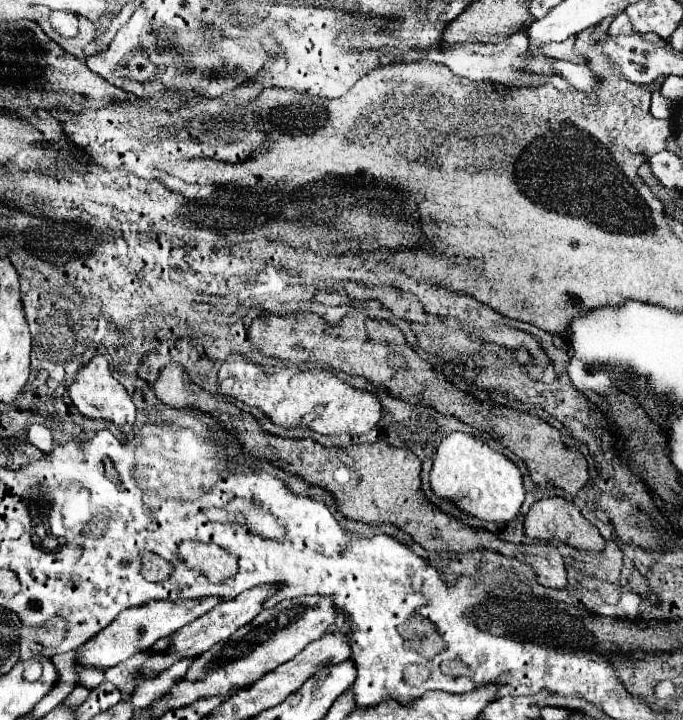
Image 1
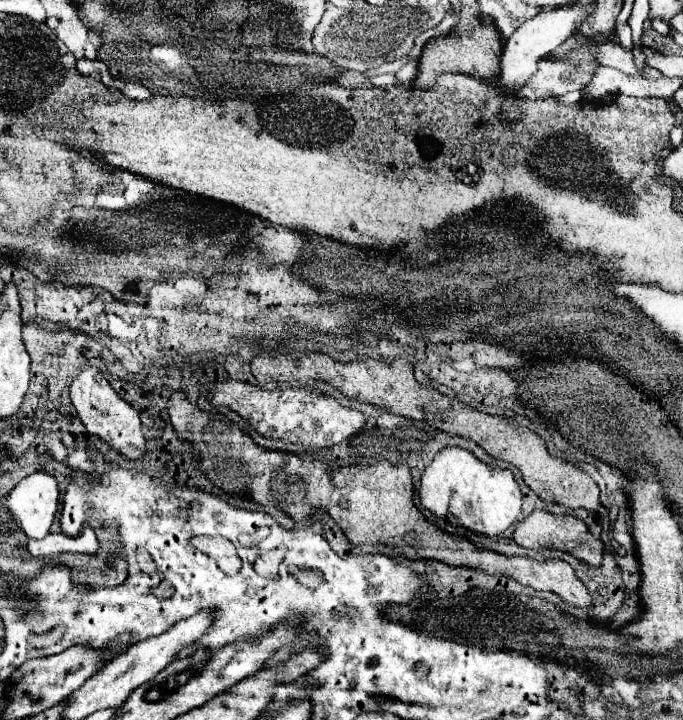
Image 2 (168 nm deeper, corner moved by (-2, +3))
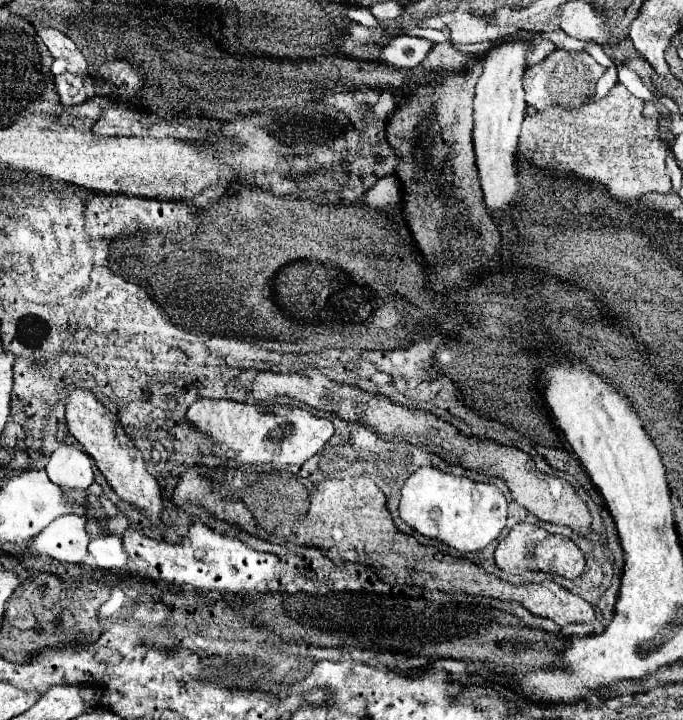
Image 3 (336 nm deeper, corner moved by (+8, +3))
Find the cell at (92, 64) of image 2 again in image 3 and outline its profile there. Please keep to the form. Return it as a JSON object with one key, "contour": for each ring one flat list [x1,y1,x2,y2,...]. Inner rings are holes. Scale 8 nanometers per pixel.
{"contour":[[63,72,55,76,55,84,57,84,59,102,63,102,65,106,85,102,85,84,81,82,79,76,73,76,71,72]]}

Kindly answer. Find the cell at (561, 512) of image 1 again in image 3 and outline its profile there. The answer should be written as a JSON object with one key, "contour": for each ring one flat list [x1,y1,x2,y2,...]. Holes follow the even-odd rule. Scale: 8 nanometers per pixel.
{"contour":[[529,522,515,524,511,532,497,544,495,562,501,570,513,576,523,574,525,570,543,570,543,572,561,574,565,578,577,578,585,570,585,556,571,538,561,534,551,534]]}

